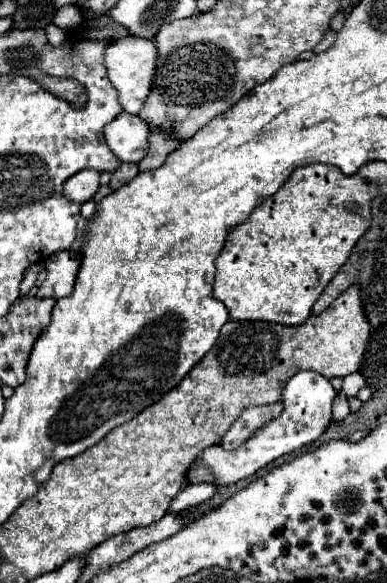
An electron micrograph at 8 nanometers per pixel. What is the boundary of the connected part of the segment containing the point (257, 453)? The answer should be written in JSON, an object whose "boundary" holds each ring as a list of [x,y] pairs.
{"boundary":[[[298,371],[292,379],[288,379],[288,383],[282,391],[284,411],[280,413],[278,419],[264,425],[242,447],[238,447],[234,451],[226,451],[222,445],[206,447],[192,465],[208,467],[212,471],[214,483],[218,487],[226,487],[240,479],[246,479],[246,477],[254,475],[258,469],[266,467],[266,463],[272,463],[274,459],[278,459],[294,449],[300,449],[302,445],[316,441],[332,421],[332,403],[336,399],[336,395],[338,395],[338,391],[330,385],[328,379],[324,379],[324,375],[318,375],[316,371]]]}

